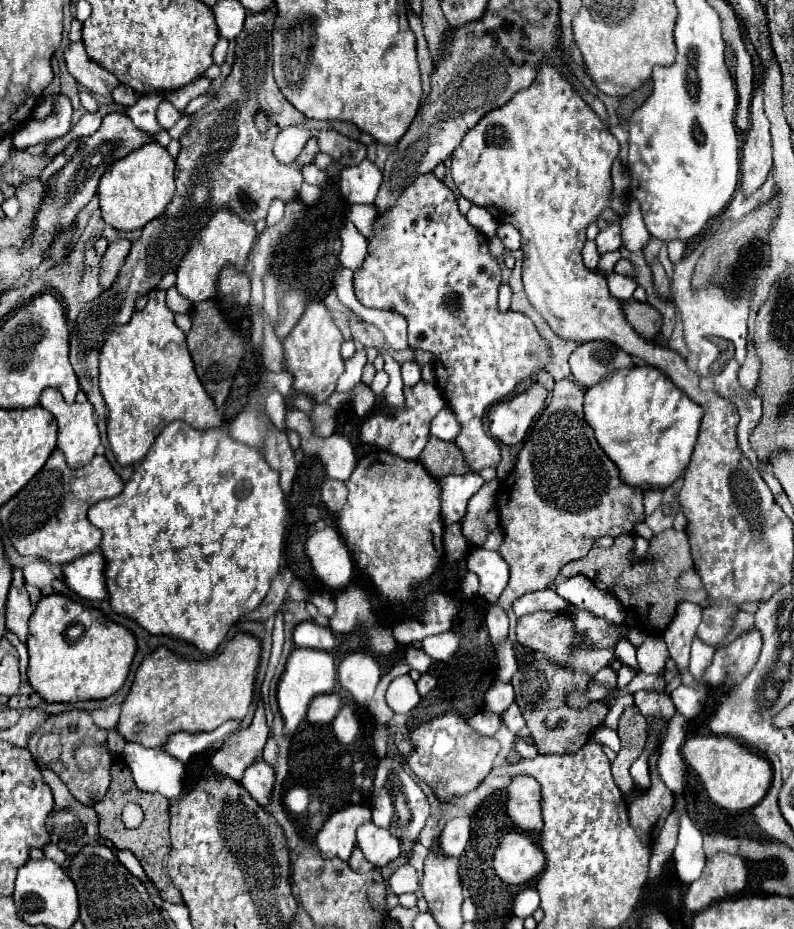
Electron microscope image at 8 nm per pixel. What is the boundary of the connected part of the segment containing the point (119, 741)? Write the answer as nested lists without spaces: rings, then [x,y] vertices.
[[[110,732],[108,734],[108,750],[112,754],[120,754],[124,750],[124,746],[126,746],[126,742],[124,742],[124,738],[118,732]]]

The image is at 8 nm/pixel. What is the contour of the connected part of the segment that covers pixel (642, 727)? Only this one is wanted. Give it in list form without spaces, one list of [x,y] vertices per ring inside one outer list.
[[[628,706],[620,714],[616,732],[620,736],[622,748],[616,756],[616,760],[612,762],[612,776],[624,794],[632,792],[632,786],[634,786],[632,776],[630,776],[630,766],[642,754],[642,750],[646,746],[646,726],[648,726],[648,722],[638,712],[636,706]]]

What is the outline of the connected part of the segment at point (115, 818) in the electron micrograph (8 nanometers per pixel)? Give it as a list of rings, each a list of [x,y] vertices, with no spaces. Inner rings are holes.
[[[118,758],[112,766],[112,782],[108,788],[108,794],[94,804],[94,810],[98,814],[100,820],[100,836],[104,840],[110,840],[118,850],[130,850],[138,862],[142,864],[144,872],[148,874],[148,878],[152,880],[154,888],[158,890],[158,894],[162,896],[162,900],[166,902],[182,902],[180,892],[174,888],[174,884],[170,882],[168,876],[168,868],[166,868],[166,860],[168,860],[168,852],[170,852],[170,834],[168,834],[168,826],[170,826],[170,802],[164,796],[158,794],[146,794],[142,790],[136,788],[132,776],[130,776],[130,768],[126,766],[126,762],[122,758]],[[128,804],[140,804],[140,808],[144,810],[144,820],[138,828],[128,830],[122,824],[122,808]]]

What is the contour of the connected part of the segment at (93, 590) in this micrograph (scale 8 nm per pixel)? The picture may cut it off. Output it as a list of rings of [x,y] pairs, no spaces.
[[[94,550],[70,564],[62,566],[66,586],[84,600],[106,600],[106,576],[104,558],[100,550]]]

